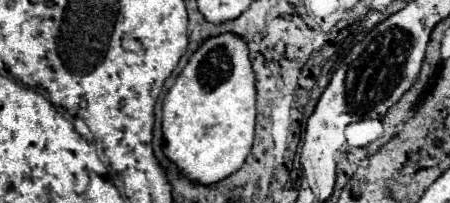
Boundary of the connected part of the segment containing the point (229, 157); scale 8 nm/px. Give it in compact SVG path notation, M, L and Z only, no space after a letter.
M238 34L210 36L190 56L162 104L164 154L182 168L184 176L200 184L214 184L244 164L254 140L254 82L246 40Z

